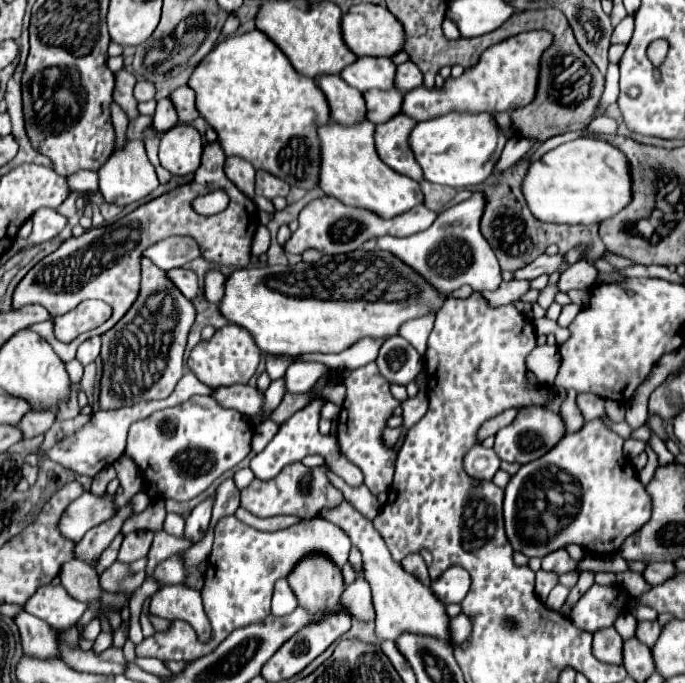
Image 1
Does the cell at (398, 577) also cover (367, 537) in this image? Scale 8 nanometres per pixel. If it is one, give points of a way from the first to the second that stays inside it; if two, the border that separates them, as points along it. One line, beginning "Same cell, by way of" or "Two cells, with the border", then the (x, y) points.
Same cell, by way of (380, 556)

